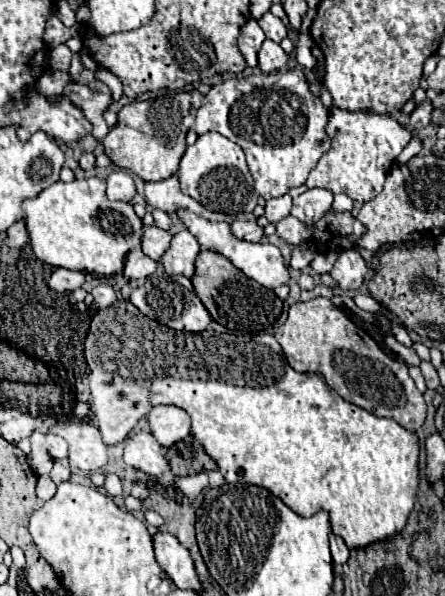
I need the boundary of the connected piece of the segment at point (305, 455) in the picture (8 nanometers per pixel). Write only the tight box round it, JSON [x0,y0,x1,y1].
[84,301,418,549]

